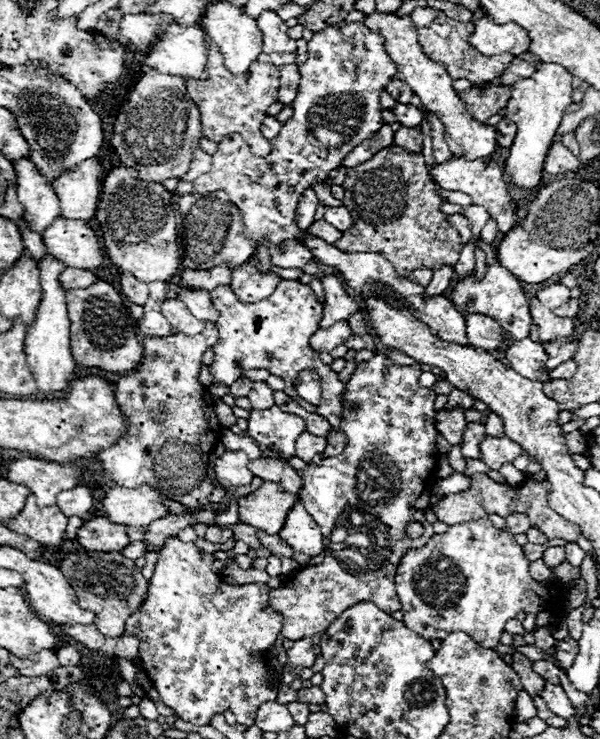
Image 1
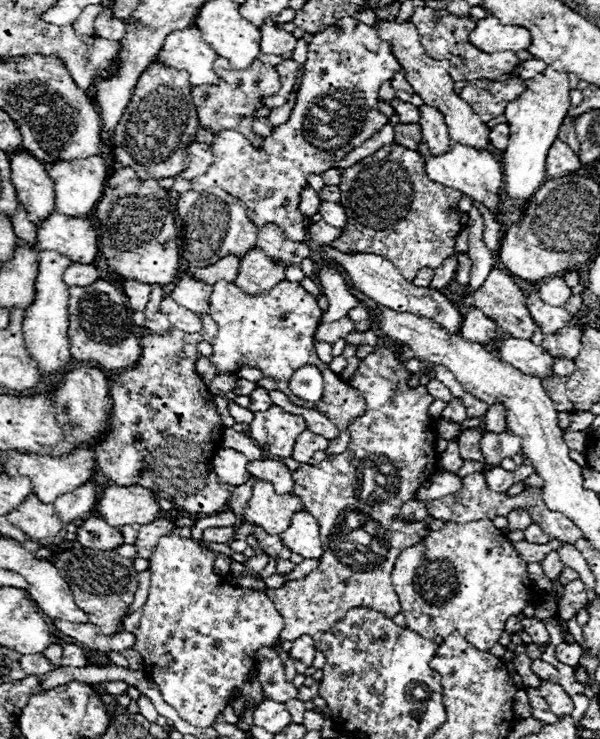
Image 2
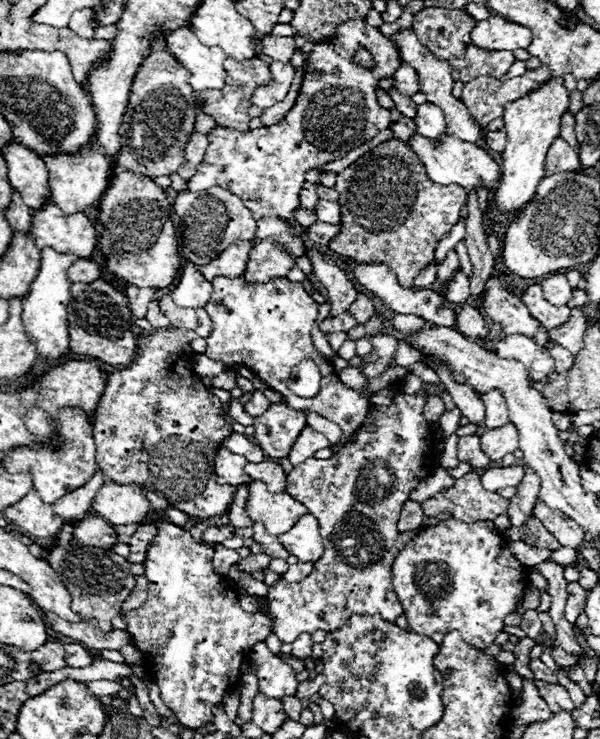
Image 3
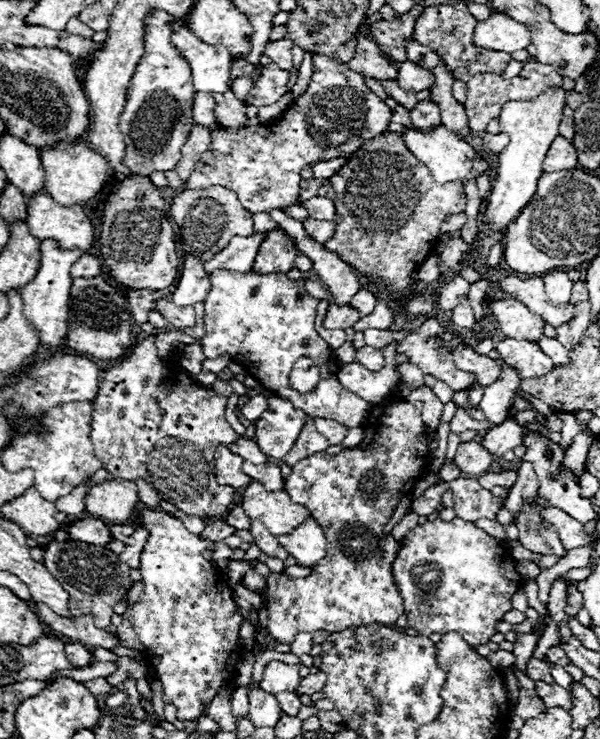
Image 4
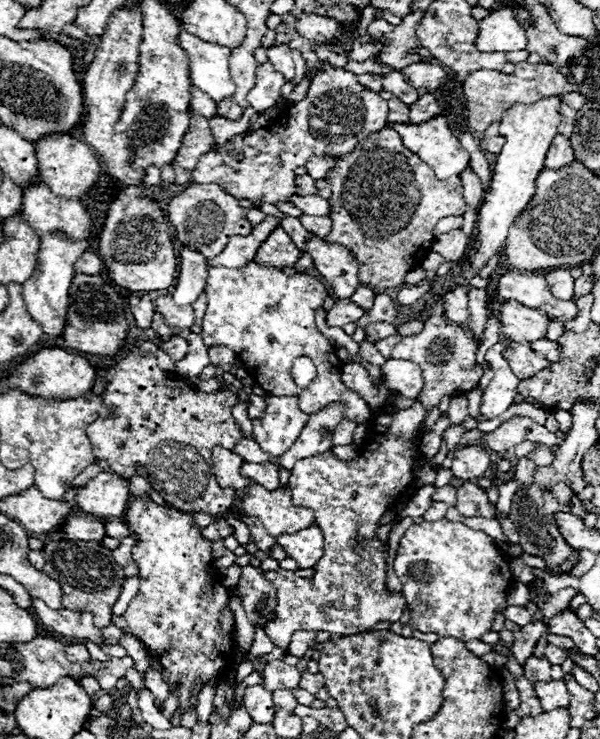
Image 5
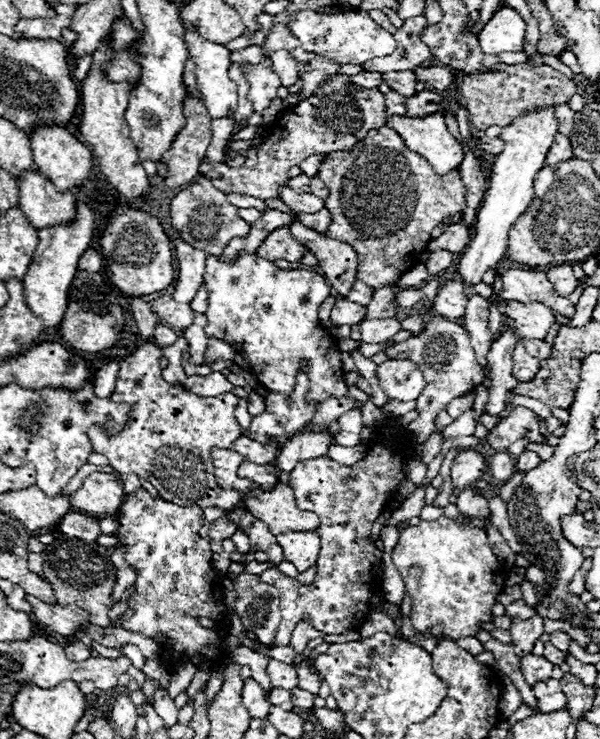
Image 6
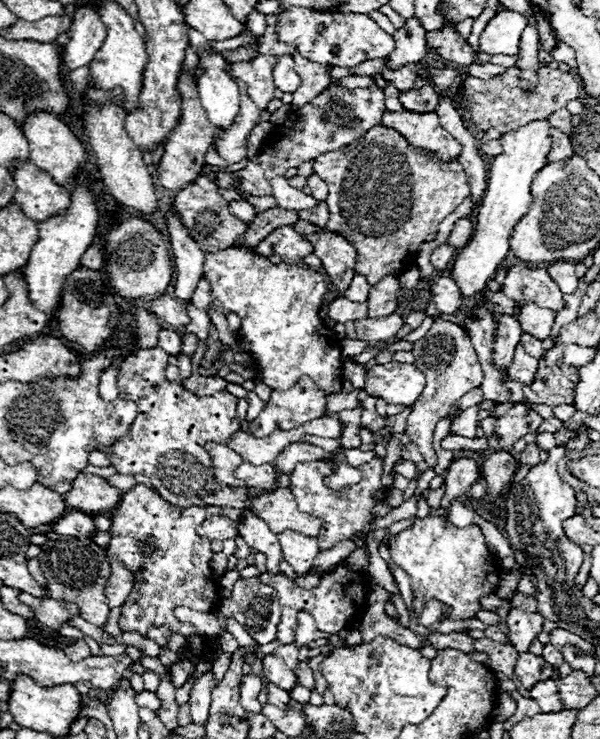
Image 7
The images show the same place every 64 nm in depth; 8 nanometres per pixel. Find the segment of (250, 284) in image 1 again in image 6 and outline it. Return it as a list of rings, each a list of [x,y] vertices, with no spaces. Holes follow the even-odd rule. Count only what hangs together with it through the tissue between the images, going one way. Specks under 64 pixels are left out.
[[[286,226],[274,230],[264,242],[262,246],[256,250],[256,254],[264,260],[286,260],[286,262],[298,262],[308,250],[304,246],[300,246],[300,242],[296,242],[290,234],[290,230]]]

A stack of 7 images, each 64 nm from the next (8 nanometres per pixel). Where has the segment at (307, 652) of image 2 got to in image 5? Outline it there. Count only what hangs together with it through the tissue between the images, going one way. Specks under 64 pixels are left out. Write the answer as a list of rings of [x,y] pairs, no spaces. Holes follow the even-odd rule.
[[[298,630],[298,634],[294,634],[288,652],[294,656],[304,656],[310,648],[312,648],[312,640],[316,638],[316,632],[306,632],[306,630]]]

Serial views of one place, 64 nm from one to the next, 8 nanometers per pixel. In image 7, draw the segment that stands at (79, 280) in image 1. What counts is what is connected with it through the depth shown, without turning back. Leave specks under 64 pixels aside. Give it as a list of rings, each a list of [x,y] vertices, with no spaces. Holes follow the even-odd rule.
[[[90,246],[90,250],[86,250],[86,254],[82,256],[80,266],[88,268],[88,270],[100,270],[104,266],[104,254],[98,246]]]

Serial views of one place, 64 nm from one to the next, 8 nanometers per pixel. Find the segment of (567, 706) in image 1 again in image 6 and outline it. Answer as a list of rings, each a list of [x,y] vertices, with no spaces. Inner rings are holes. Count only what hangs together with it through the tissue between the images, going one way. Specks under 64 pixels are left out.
[[[548,680],[548,682],[538,682],[534,684],[534,694],[538,698],[538,708],[540,712],[554,712],[554,710],[564,710],[566,708],[566,696],[562,694],[562,686],[558,680]]]

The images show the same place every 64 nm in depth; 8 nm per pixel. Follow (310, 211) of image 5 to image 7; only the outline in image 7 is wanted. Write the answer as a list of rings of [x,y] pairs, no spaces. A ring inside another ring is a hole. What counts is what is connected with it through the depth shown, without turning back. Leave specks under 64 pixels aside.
[[[276,178],[272,182],[272,188],[274,188],[274,198],[278,200],[278,206],[286,208],[286,210],[310,210],[310,208],[316,208],[318,206],[318,200],[310,194],[304,194],[302,190],[296,190],[292,186],[288,186],[288,180],[286,178]]]

